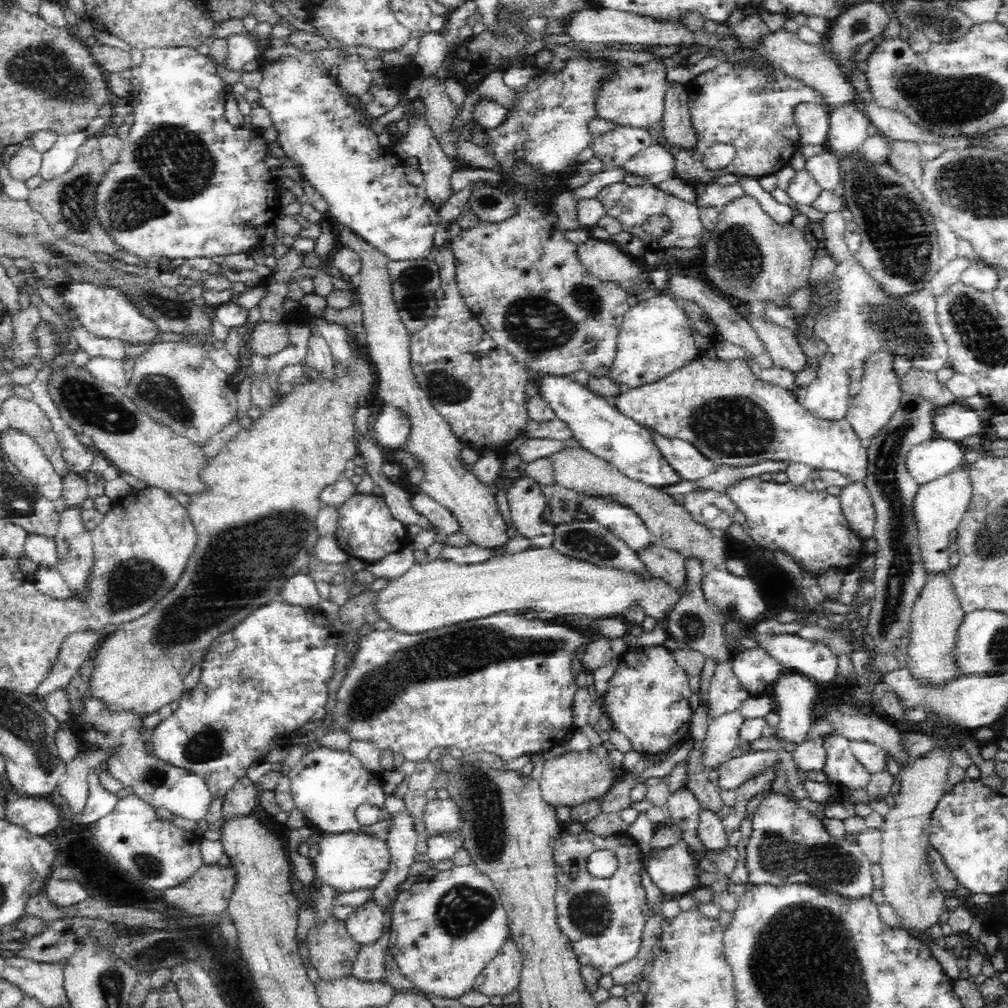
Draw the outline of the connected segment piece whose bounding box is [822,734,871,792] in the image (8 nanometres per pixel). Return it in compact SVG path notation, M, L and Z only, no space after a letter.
M838 734L822 744L827 751L824 774L831 782L839 784L844 792L862 789L869 784L871 776L852 754L849 748L850 741Z

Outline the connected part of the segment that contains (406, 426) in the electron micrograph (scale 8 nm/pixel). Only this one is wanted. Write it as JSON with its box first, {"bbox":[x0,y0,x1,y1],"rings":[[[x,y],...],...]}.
{"bbox":[369,406,411,449],"rings":[[[383,406],[369,435],[380,446],[398,449],[406,442],[411,424],[407,414],[396,407]]]}

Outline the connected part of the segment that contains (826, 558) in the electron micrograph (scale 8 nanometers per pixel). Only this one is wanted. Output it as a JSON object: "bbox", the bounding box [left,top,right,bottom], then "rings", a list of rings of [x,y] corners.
{"bbox":[726,476,872,577],"rings":[[[754,476],[727,487],[726,493],[730,494],[738,505],[738,510],[745,515],[749,526],[747,533],[756,544],[769,551],[786,552],[801,569],[814,576],[820,577],[828,570],[840,570],[845,573],[846,570],[850,570],[850,566],[859,565],[866,556],[872,555],[864,550],[865,539],[850,527],[842,510],[840,496],[834,496],[826,489],[809,491],[802,485],[764,481]]]}

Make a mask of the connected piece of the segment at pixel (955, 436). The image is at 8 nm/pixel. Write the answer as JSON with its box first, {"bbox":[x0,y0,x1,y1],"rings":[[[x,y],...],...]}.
{"bbox":[934,402,994,442],"rings":[[[957,402],[935,408],[934,430],[940,438],[960,442],[968,436],[982,436],[990,425],[994,412],[986,416],[985,412],[971,409],[964,402]]]}

